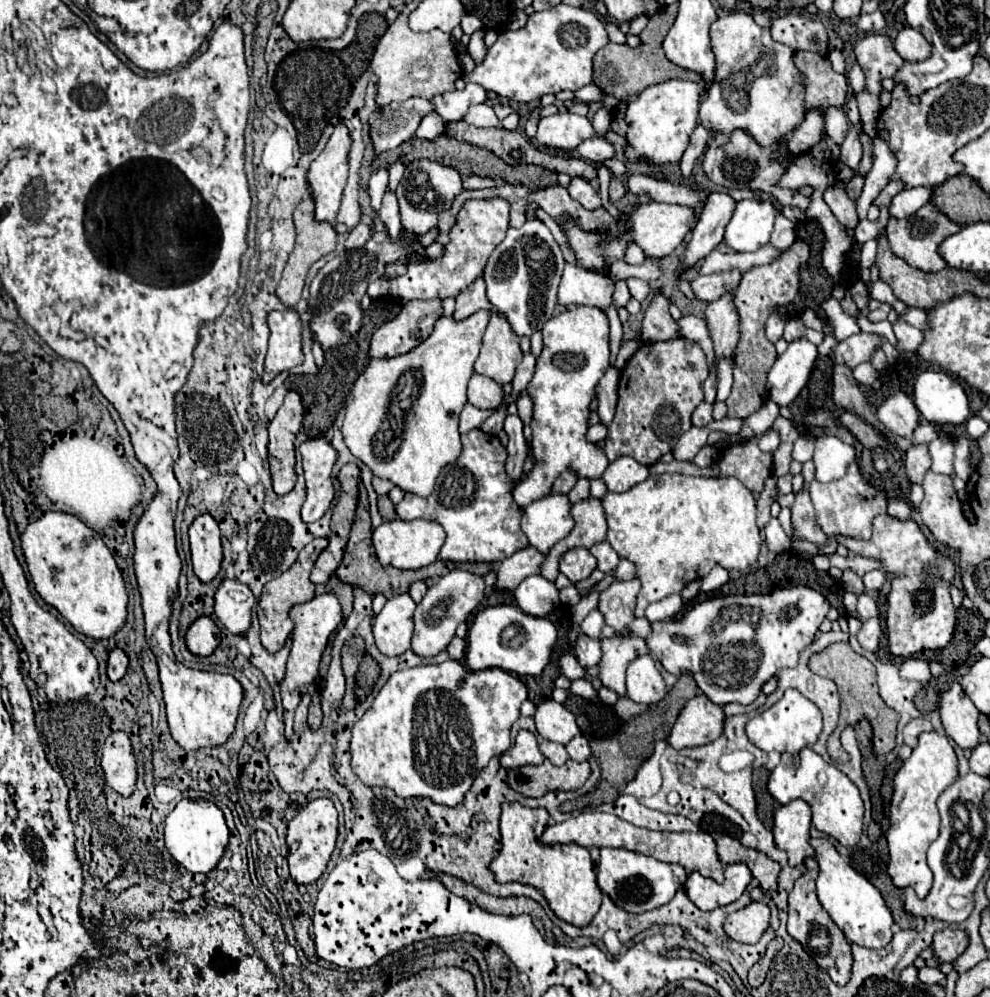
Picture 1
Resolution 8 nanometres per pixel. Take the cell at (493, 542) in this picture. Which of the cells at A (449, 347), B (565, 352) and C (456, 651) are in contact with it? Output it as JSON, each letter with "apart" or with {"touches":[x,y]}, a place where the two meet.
{"A":{"touches":[440,472]},"B":{"touches":[514,499]},"C":"apart"}

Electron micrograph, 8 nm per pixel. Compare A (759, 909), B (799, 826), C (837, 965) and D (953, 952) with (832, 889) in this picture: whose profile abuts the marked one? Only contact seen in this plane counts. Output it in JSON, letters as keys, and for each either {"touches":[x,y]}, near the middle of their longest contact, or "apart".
{"A":"apart","B":{"touches":[812,847]},"C":{"touches":[822,905]},"D":"apart"}

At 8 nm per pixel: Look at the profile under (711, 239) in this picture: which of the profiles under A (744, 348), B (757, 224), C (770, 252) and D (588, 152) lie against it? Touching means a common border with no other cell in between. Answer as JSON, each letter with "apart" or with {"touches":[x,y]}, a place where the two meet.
{"A":"apart","B":{"touches":[727,221]},"C":{"touches":[709,252]},"D":"apart"}

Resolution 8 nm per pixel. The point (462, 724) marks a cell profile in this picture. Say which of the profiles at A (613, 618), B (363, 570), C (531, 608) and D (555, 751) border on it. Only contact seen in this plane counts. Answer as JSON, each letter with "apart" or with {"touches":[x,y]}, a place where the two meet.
{"A":"apart","B":"apart","C":"apart","D":"apart"}

